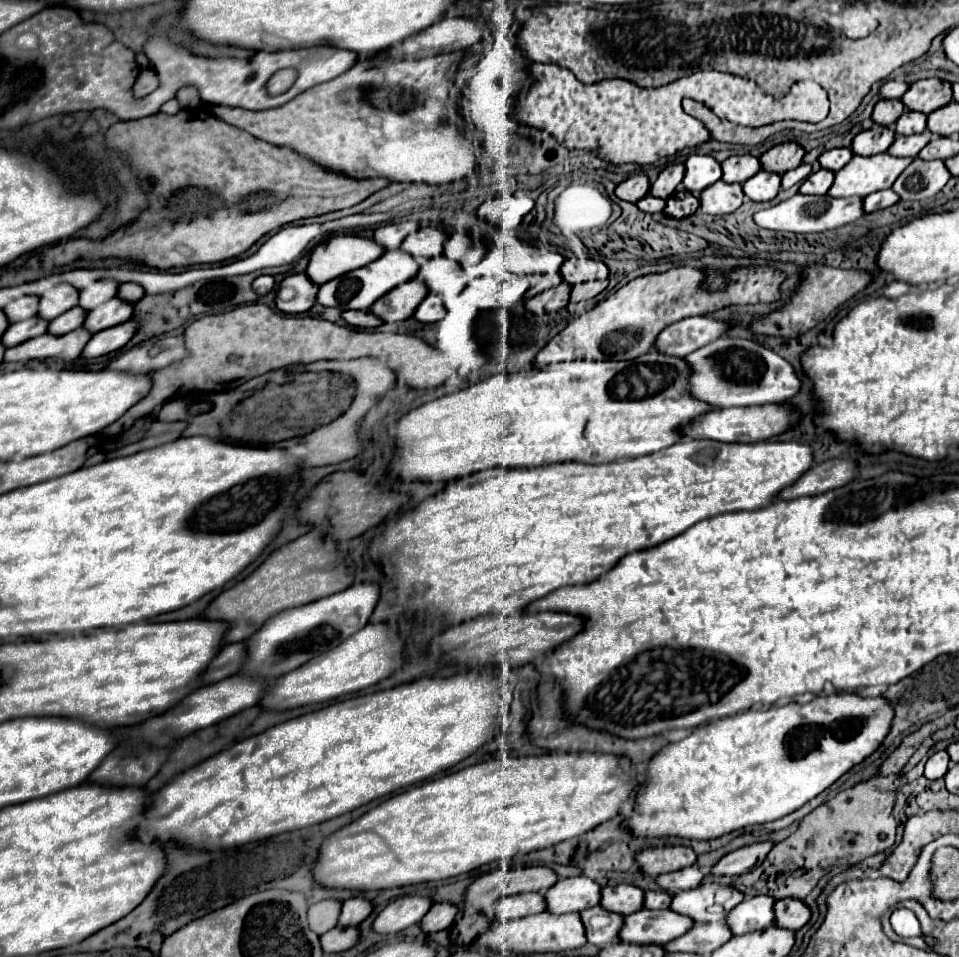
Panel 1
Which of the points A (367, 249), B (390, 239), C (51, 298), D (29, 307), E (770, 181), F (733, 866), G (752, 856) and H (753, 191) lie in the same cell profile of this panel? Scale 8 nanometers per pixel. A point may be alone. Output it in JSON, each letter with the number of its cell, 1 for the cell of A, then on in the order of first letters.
{"A":1,"B":2,"C":3,"D":4,"E":5,"F":6,"G":6,"H":5}

